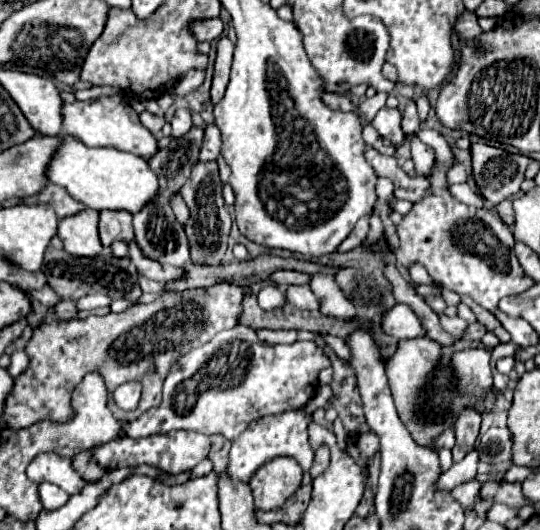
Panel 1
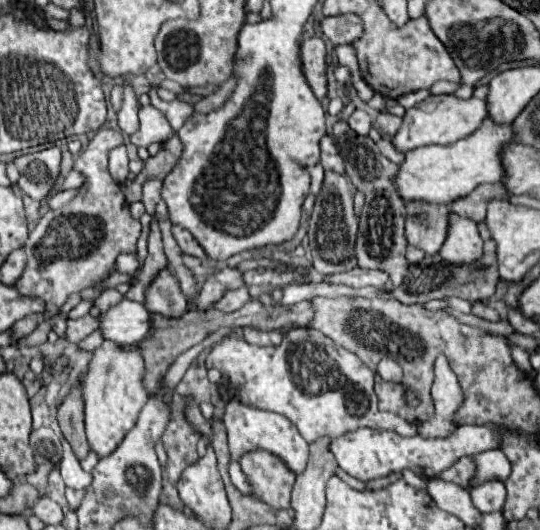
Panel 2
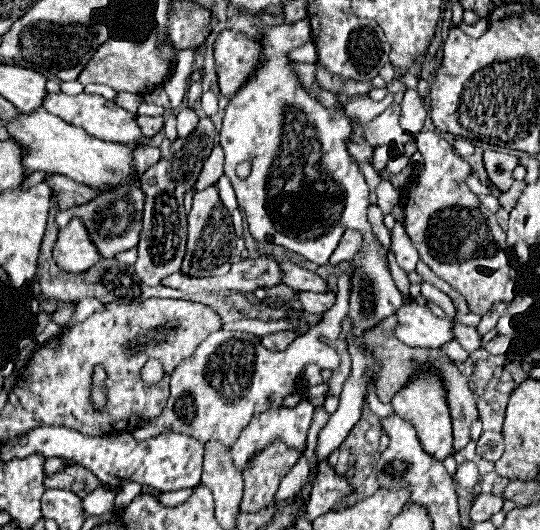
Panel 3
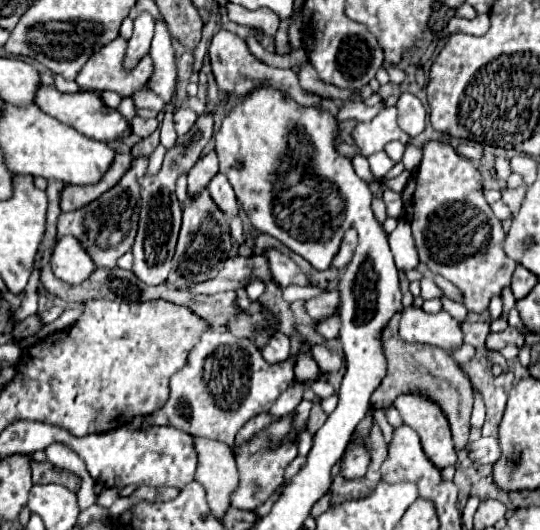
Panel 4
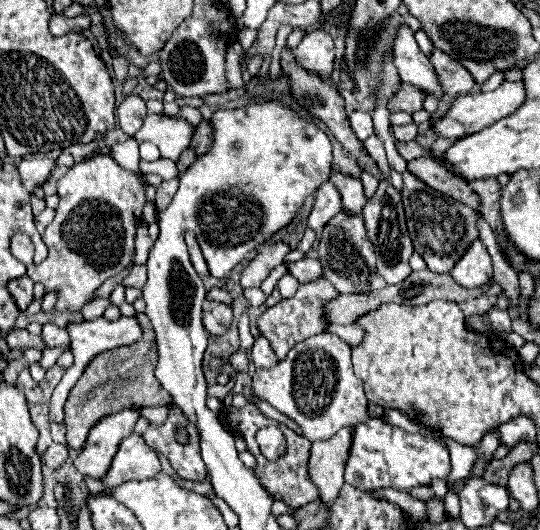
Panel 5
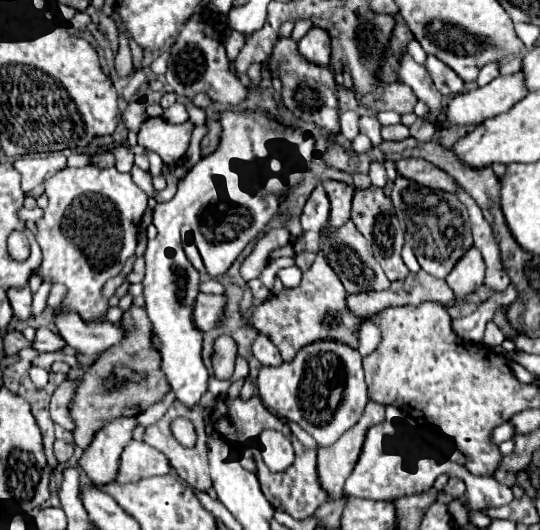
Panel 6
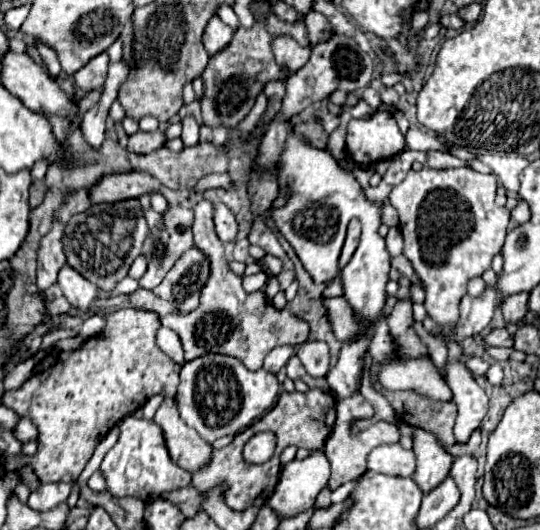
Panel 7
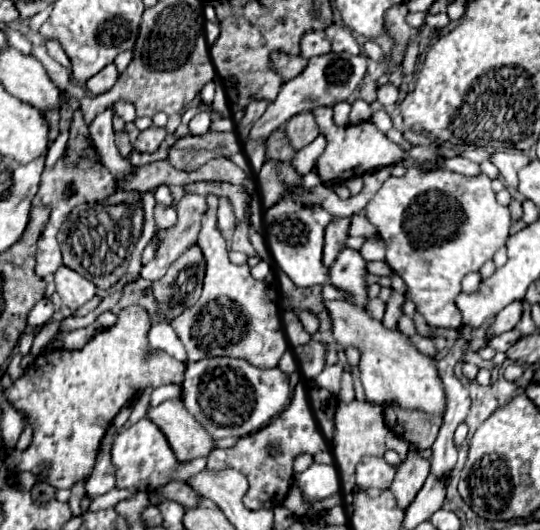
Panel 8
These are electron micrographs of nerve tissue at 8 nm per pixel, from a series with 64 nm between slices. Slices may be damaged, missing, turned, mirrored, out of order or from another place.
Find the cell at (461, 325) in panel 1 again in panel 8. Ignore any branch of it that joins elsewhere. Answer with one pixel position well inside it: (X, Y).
(502, 344)

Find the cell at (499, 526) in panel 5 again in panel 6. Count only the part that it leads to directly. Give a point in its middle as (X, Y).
(500, 529)

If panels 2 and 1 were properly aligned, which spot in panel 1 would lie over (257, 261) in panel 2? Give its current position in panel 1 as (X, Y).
(282, 261)

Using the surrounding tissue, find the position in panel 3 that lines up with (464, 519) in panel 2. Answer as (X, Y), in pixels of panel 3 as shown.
(84, 524)

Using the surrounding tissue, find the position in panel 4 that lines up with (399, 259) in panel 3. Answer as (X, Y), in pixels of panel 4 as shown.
(402, 258)

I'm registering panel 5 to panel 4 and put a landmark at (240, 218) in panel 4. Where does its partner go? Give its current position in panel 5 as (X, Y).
(305, 221)

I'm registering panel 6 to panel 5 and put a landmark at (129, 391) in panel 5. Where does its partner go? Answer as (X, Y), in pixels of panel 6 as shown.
(130, 390)

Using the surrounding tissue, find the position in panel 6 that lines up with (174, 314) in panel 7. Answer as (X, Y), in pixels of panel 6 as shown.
(373, 307)

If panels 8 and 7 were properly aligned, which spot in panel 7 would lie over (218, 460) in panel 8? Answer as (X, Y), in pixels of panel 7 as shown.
(205, 464)

